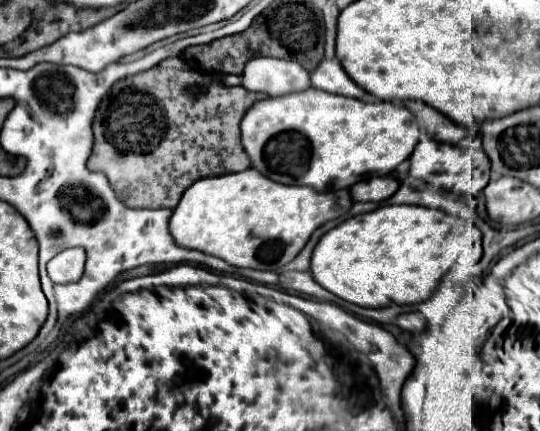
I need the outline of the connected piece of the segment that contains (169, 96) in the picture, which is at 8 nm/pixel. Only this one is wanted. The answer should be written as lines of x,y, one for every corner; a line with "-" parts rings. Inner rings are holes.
181,57
165,59
157,67
121,79
111,87
109,95
101,101
93,119
95,145
87,167
89,171
105,173
115,195
127,207
175,209
185,189
189,189
197,179
223,173
237,173
251,167
249,155
241,145
239,123
247,113
249,105
261,99
267,99
267,95
247,91
245,87
227,87
219,81
215,73
199,73
191,69
-
193,85
197,85
199,91
191,93
189,87

